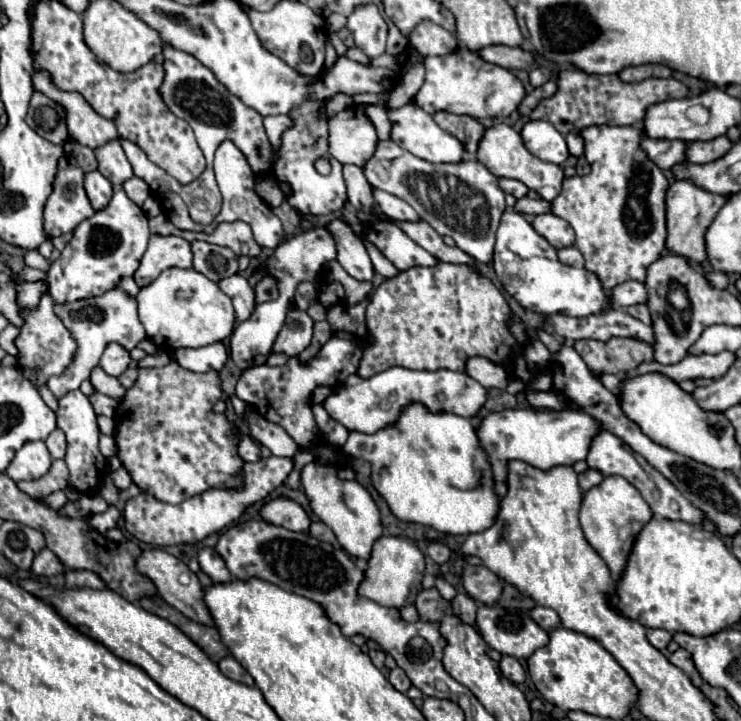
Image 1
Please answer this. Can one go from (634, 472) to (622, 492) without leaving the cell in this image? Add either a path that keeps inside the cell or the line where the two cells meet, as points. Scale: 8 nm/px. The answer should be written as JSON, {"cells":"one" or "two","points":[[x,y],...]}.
{"cells":"two","points":[[604,477],[617,475],[628,480],[628,483],[633,484],[640,492],[643,500],[649,504],[654,515]]}

